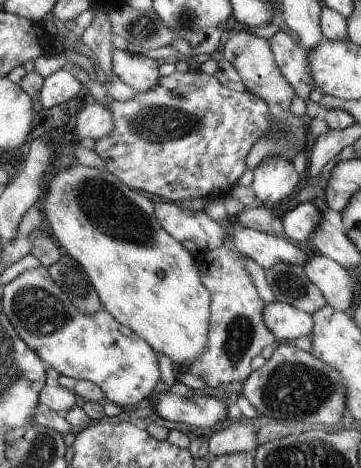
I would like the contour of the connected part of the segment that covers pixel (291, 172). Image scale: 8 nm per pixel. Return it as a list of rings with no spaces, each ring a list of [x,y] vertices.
[[[271,154],[254,170],[252,188],[256,199],[271,207],[289,197],[303,182],[301,174],[295,170],[289,158]]]

